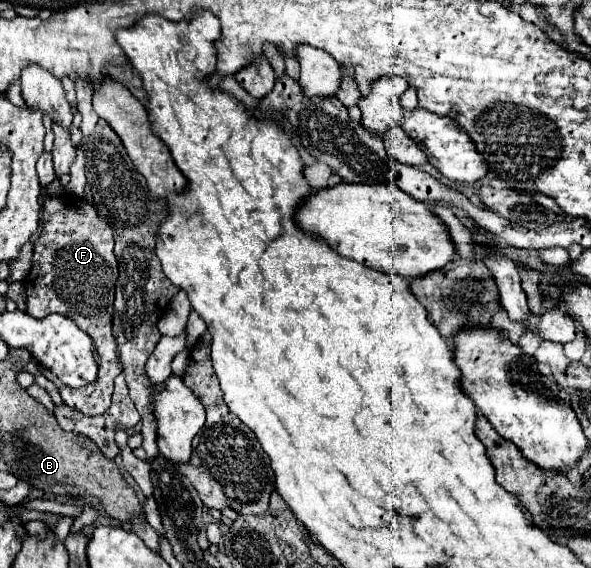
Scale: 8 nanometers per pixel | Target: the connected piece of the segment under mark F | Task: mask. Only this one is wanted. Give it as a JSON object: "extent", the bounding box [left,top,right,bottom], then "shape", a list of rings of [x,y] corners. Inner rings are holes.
{"extent":[23,193,121,417],"shape":[[[69,193],[61,197],[43,197],[43,231],[33,249],[31,271],[23,281],[27,293],[27,313],[35,319],[43,319],[51,313],[75,319],[77,327],[87,331],[95,341],[99,353],[99,377],[81,389],[71,389],[63,385],[49,369],[39,367],[39,371],[57,385],[65,405],[91,417],[109,409],[113,379],[121,373],[121,359],[117,359],[117,343],[111,331],[117,281],[117,259],[113,245],[113,229],[97,215],[87,199]]]}

